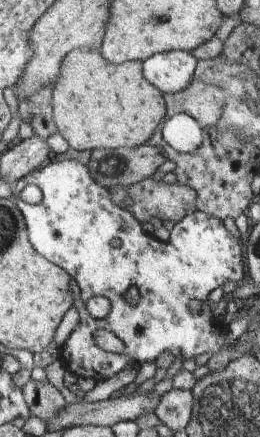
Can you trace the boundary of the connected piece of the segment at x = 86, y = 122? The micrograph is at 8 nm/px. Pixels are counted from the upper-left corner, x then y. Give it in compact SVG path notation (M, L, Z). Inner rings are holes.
M77 48L66 55L54 88L54 118L60 132L71 148L84 152L94 149L132 148L147 144L166 117L166 94L153 85L144 73L142 61L114 64L100 50Z

